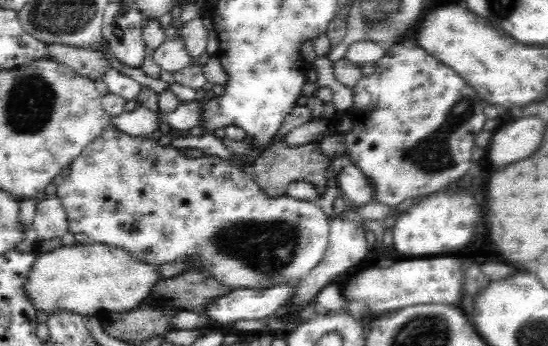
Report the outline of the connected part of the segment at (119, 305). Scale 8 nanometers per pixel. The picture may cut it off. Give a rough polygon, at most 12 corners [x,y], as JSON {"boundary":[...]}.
{"boundary":[[100,242],[40,252],[23,288],[47,315],[135,309],[156,265]]}

